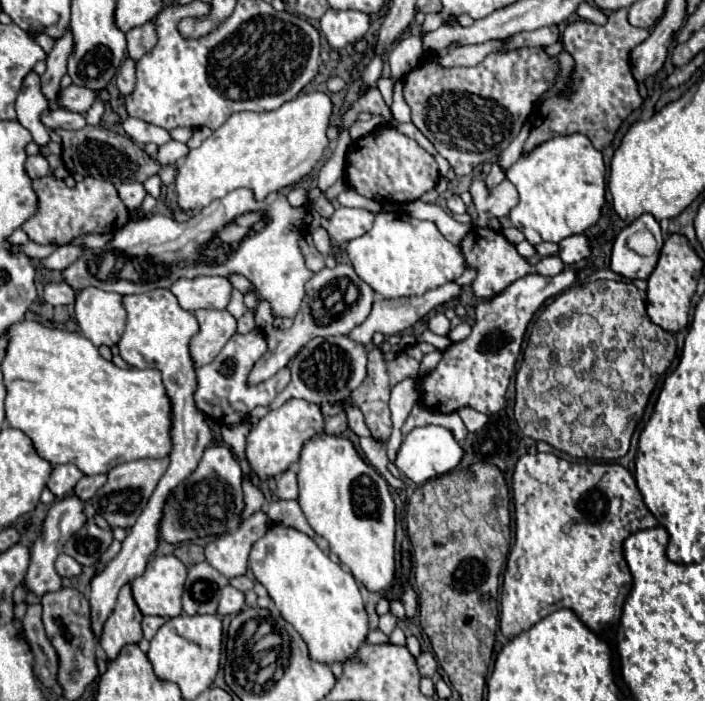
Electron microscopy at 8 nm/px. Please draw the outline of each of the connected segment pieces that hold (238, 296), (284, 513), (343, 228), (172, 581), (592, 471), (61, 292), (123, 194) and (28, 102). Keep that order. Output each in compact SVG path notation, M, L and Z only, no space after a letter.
M233 290L233 292L231 292L231 302L229 302L227 310L229 310L235 318L241 318L241 316L247 312L247 308L245 308L245 304L243 304L243 294L241 294L239 290Z
M283 500L271 502L269 508L267 508L267 516L269 516L275 524L295 526L297 530L303 530L305 534L309 534L309 536L319 544L319 548L321 548L323 552L331 554L331 552L329 552L329 544L327 544L323 538L319 538L319 536L313 532L313 528L307 524L307 520L305 520L305 516L303 516L297 500L291 500L291 502L283 502Z
M339 206L331 218L323 220L323 228L335 242L349 242L351 238L363 236L373 226L375 216L365 208Z
M155 556L143 576L131 582L131 592L141 614L175 618L183 612L181 594L187 568L175 556Z
M539 452L535 456L531 456L531 454L521 456L515 464L511 480L513 480L513 502L515 502L515 544L513 544L509 558L507 558L507 568L505 568L505 574L503 574L503 588L501 588L501 632L503 632L503 636L507 636L507 638L519 636L521 632L529 630L539 620L543 620L547 614L561 610L561 608L573 610L577 614L577 618L595 634L599 634L605 626L617 624L619 618L621 618L621 612L623 612L623 604L625 604L625 600L631 592L631 584L633 584L629 566L623 560L623 540L631 532L657 526L655 516L647 510L643 496L639 494L635 478L629 474L627 468L623 468L617 462L567 462L567 460L563 460L555 454Z
M55 282L55 284L45 286L43 298L53 306L61 306L61 304L67 306L67 304L75 302L75 292L65 282Z
M135 182L135 184L123 184L121 188L119 188L119 198L123 200L123 204L129 208L129 210L135 210L135 208L139 208L141 206L141 202L143 202L143 198L145 198L145 188L143 188L143 184L139 184L139 182Z
M29 72L27 78L23 80L21 92L17 96L17 120L31 132L33 140L39 146L49 144L49 130L41 124L39 114L49 108L49 100L45 98L41 90L39 76L35 72Z

